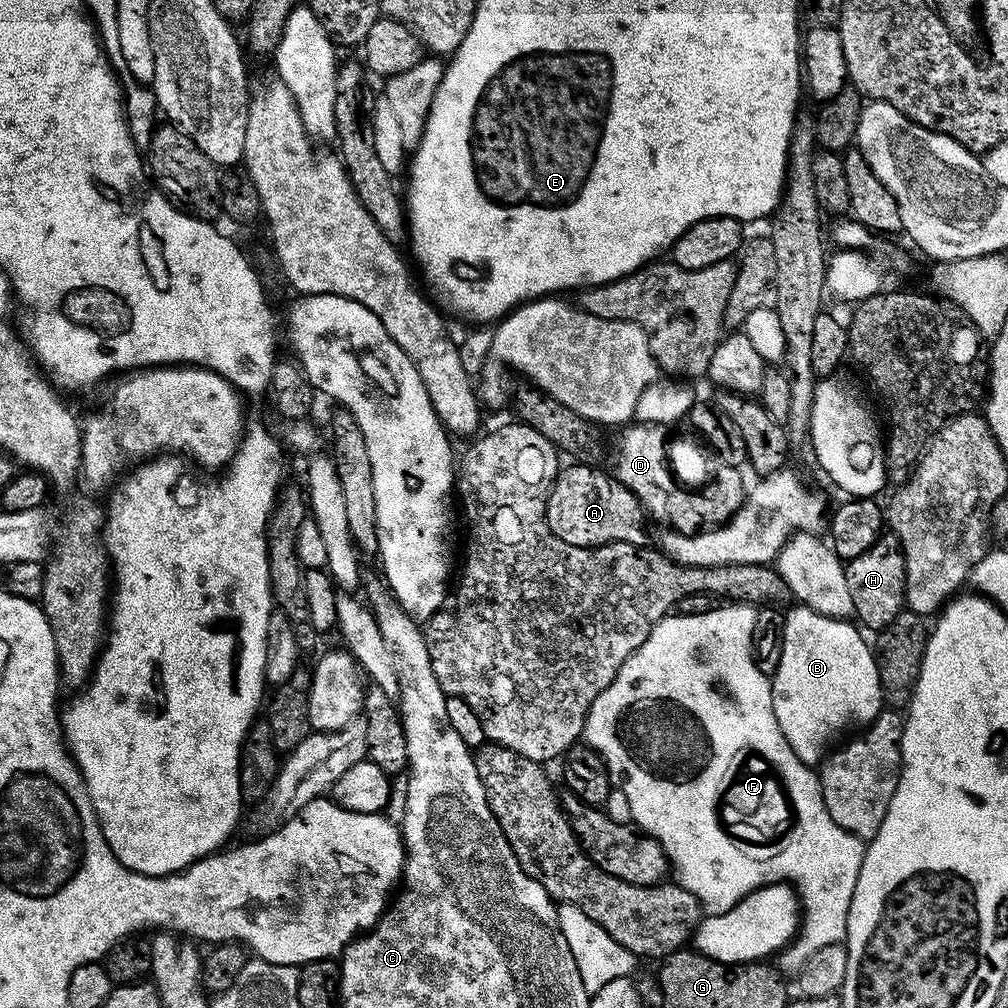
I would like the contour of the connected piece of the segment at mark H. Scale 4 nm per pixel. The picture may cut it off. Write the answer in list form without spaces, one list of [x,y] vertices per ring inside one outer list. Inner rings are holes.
[[[891,530],[881,534],[874,546],[870,546],[870,550],[847,561],[844,564],[844,573],[850,598],[854,602],[855,619],[865,629],[873,628],[873,633],[879,634],[883,628],[890,626],[890,622],[894,622],[894,618],[898,618],[900,612],[905,611],[906,558],[898,538]]]

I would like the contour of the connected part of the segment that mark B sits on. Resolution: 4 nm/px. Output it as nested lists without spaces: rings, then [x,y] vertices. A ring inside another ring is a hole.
[[[796,606],[792,613],[789,611],[785,615],[782,662],[778,662],[776,675],[771,677],[774,718],[778,718],[778,726],[782,726],[782,734],[786,734],[786,742],[790,742],[790,750],[798,754],[803,764],[819,765],[829,751],[828,743],[839,732],[844,732],[847,728],[867,726],[882,711],[885,698],[880,691],[878,666],[873,649],[869,641],[868,644],[864,641],[863,634],[865,635],[855,623],[823,616],[813,608]]]

